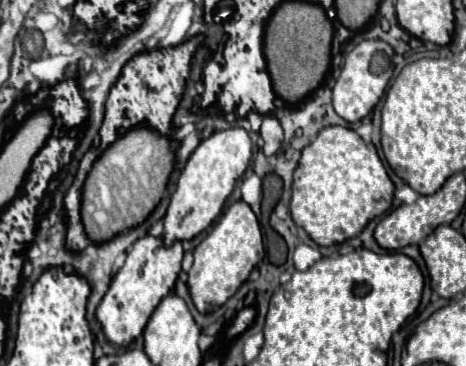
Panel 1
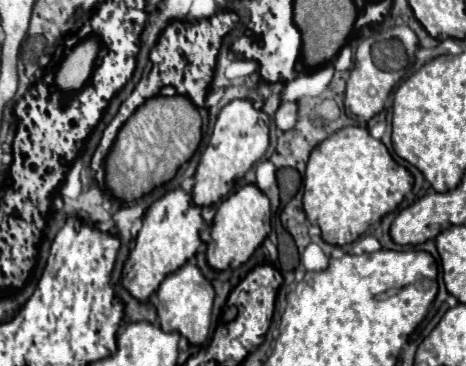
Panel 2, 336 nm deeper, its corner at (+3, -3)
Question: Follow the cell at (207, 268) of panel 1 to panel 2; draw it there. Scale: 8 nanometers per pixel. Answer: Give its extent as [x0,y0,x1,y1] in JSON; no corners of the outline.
[206,184,272,270]

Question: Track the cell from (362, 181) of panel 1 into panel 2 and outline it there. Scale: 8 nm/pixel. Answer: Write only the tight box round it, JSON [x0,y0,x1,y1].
[304,126,412,246]

